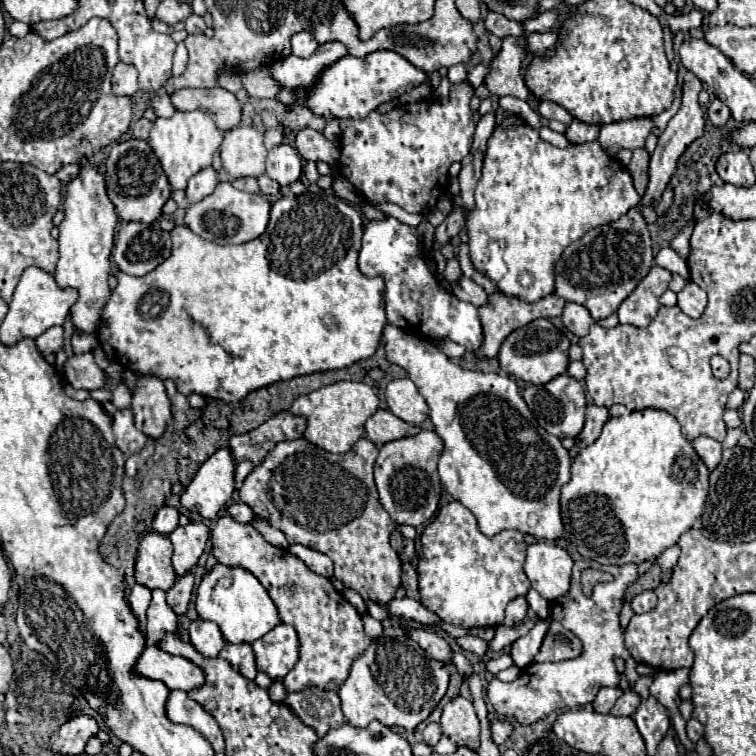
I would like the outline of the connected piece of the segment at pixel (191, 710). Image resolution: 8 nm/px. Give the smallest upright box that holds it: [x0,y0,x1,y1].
[165,690,225,752]

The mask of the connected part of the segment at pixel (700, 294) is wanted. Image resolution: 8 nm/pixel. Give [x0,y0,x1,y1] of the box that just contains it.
[677,282,707,318]

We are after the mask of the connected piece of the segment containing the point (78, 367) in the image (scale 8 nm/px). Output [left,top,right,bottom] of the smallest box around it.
[63,354,105,390]

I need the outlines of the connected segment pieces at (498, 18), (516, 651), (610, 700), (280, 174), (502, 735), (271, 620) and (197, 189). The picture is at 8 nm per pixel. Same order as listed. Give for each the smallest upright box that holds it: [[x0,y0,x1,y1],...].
[[485,12,523,38],[511,618,551,670],[593,688,621,714],[265,144,303,186],[489,714,511,744],[195,564,281,644],[187,166,219,204]]

